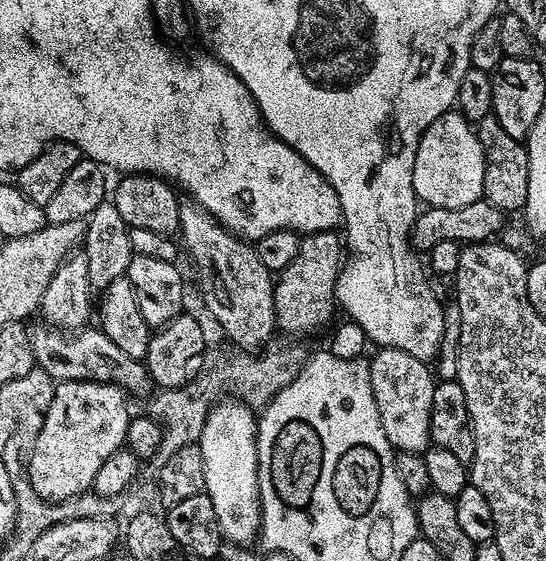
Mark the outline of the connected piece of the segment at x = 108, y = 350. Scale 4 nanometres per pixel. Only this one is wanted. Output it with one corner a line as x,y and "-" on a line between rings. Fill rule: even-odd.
52,327
44,328
34,328
30,332
29,342
36,368
47,371
47,375
51,375
54,382
98,381
118,385
129,395
150,392
151,382
144,361
136,361
123,355
123,351
119,351
119,347
115,347
115,343
111,343
111,339
107,339
107,335
100,328
86,327
69,332

